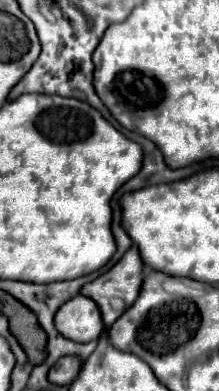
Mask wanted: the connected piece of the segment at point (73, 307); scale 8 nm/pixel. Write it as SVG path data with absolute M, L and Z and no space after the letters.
M78 294L72 300L64 302L54 316L54 326L58 332L72 342L90 342L98 340L104 324L100 310L92 300Z

